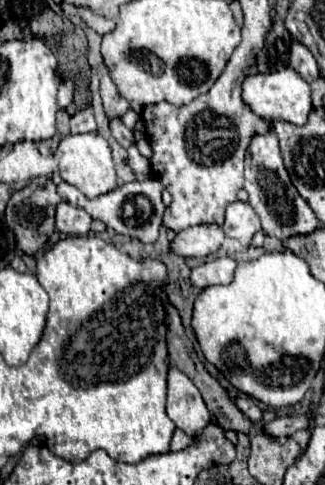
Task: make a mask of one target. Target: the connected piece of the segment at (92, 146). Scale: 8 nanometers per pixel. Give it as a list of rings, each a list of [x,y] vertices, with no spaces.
[[[85,133],[85,135],[67,135],[61,139],[59,147],[59,169],[61,169],[61,179],[75,185],[83,195],[89,199],[95,199],[107,191],[113,191],[117,187],[117,177],[115,177],[115,167],[111,159],[111,149],[109,143],[97,135],[97,133]]]

